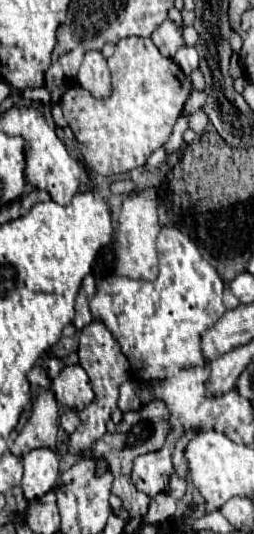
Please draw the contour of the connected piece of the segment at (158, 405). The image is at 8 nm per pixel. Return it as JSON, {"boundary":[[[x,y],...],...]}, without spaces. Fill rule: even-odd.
{"boundary":[[[152,400],[148,402],[146,406],[142,406],[140,410],[132,410],[132,412],[124,412],[120,424],[116,424],[116,432],[110,434],[106,432],[100,440],[98,440],[98,450],[92,450],[96,456],[102,456],[106,458],[106,462],[112,466],[112,472],[114,472],[114,486],[112,486],[112,492],[122,500],[122,506],[124,510],[136,518],[136,516],[146,516],[148,512],[148,504],[150,504],[150,498],[142,492],[138,492],[130,480],[130,470],[132,470],[132,462],[136,456],[142,456],[146,452],[152,452],[152,450],[160,450],[164,440],[166,440],[166,434],[170,430],[170,424],[168,424],[168,408],[162,400]]]}

